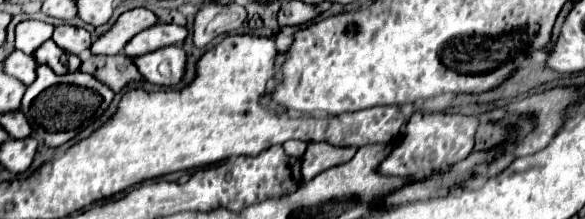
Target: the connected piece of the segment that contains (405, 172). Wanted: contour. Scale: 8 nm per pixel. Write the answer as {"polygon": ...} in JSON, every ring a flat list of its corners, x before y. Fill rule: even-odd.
{"polygon":[[416,109,408,121,406,131,400,139,396,139,396,147,390,155,378,165,378,171,386,177,408,177,408,175,422,175,432,171,434,167,448,167,454,165,470,155,474,149,474,135,480,127,478,117,466,117,460,113,424,113]]}

